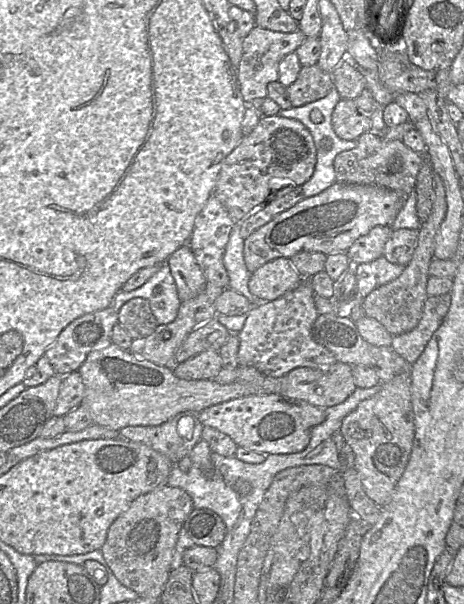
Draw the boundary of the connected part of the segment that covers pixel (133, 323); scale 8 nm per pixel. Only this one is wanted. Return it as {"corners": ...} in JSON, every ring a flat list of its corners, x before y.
{"corners":[[133,298,120,308,118,324,133,340,151,335,158,326,149,302,143,298]]}

